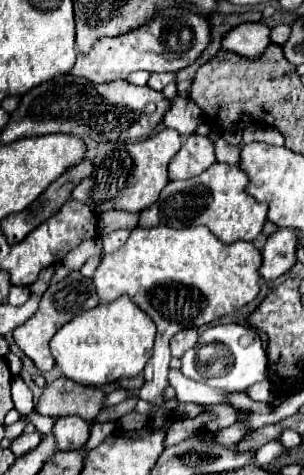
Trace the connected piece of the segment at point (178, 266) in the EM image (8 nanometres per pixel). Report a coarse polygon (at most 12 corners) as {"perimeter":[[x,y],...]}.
{"perimeter":[[134,228],[106,254],[102,302],[158,326],[138,396],[162,404],[176,332],[260,292],[262,252],[208,228]]}

